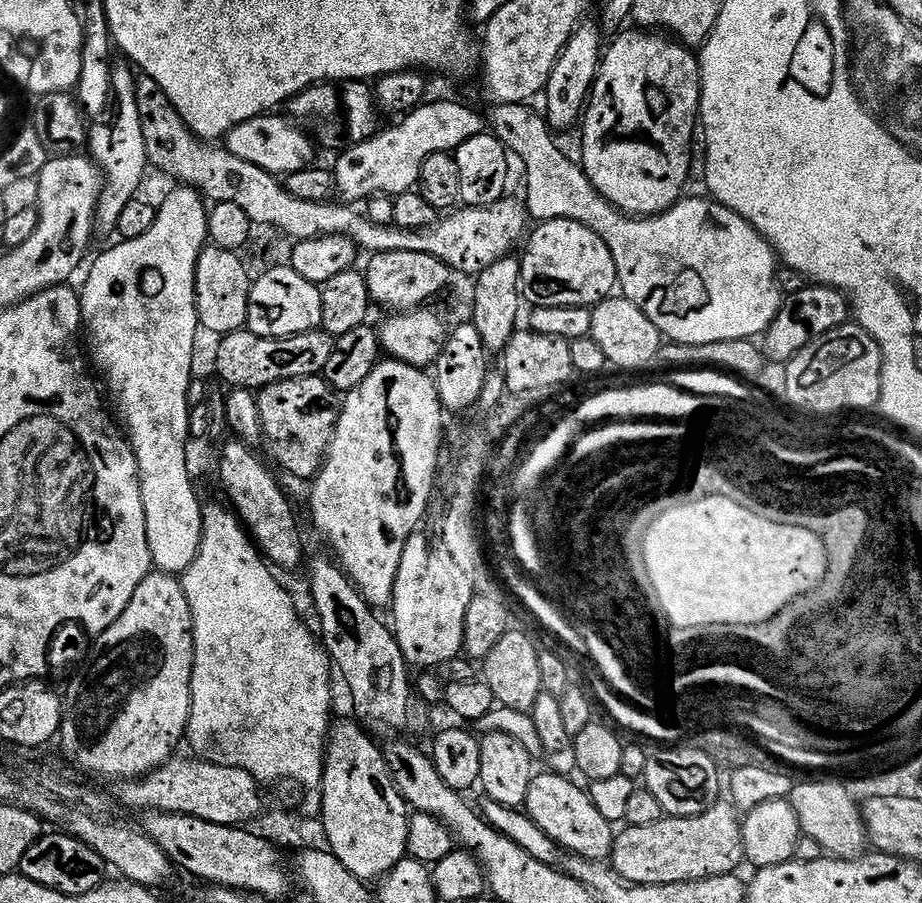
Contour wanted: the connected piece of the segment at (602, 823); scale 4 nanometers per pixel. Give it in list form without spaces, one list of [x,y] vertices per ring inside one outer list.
[[[547,774],[548,776],[533,775],[530,782],[530,790],[526,801],[526,815],[540,827],[546,835],[561,849],[569,848],[567,851],[573,856],[580,856],[586,860],[607,861],[612,855],[614,843],[613,821],[602,818],[598,806],[594,806],[591,795],[584,792],[576,784],[571,784],[567,775]]]

